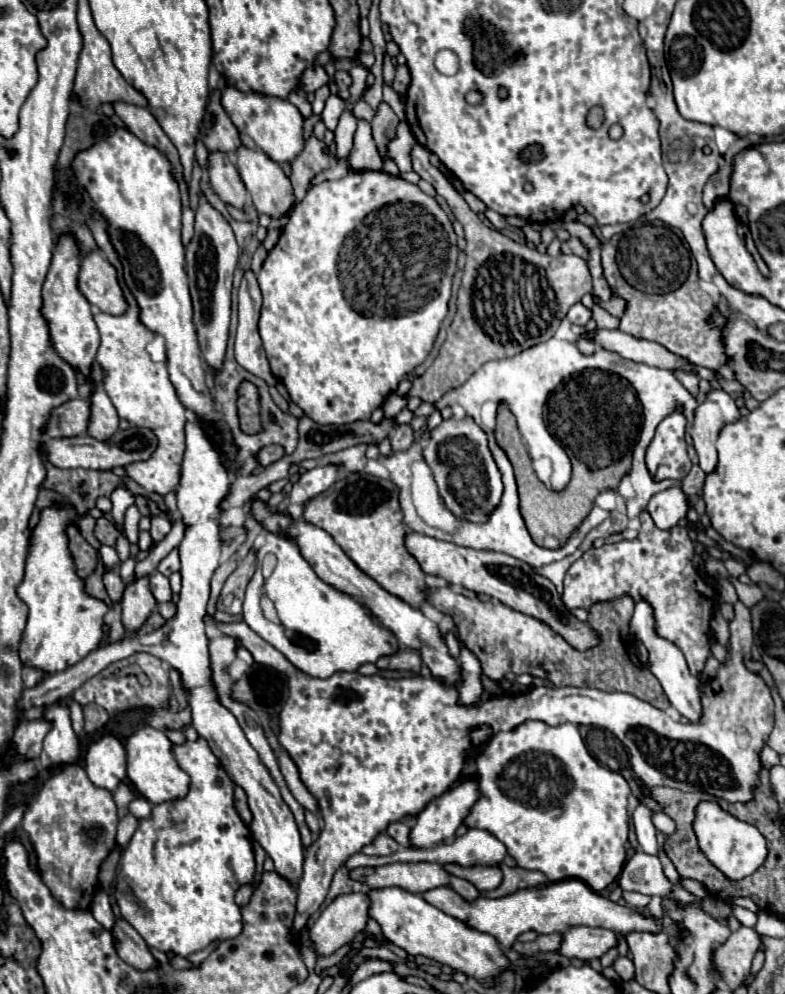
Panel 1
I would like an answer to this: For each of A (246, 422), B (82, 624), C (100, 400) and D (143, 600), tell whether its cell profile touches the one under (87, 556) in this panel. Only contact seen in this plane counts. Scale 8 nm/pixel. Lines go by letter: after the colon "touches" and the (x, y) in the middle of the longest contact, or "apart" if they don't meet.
A: apart
B: touches (69, 550)
C: apart
D: apart

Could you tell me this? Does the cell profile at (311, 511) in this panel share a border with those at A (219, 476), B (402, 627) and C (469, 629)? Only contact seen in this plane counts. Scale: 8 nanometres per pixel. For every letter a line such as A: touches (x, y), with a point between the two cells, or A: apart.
A: apart
B: touches (357, 565)
C: touches (424, 594)

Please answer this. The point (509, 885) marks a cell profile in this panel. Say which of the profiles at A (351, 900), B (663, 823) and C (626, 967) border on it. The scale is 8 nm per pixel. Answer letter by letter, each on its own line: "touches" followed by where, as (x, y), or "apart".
A: apart
B: apart
C: apart

